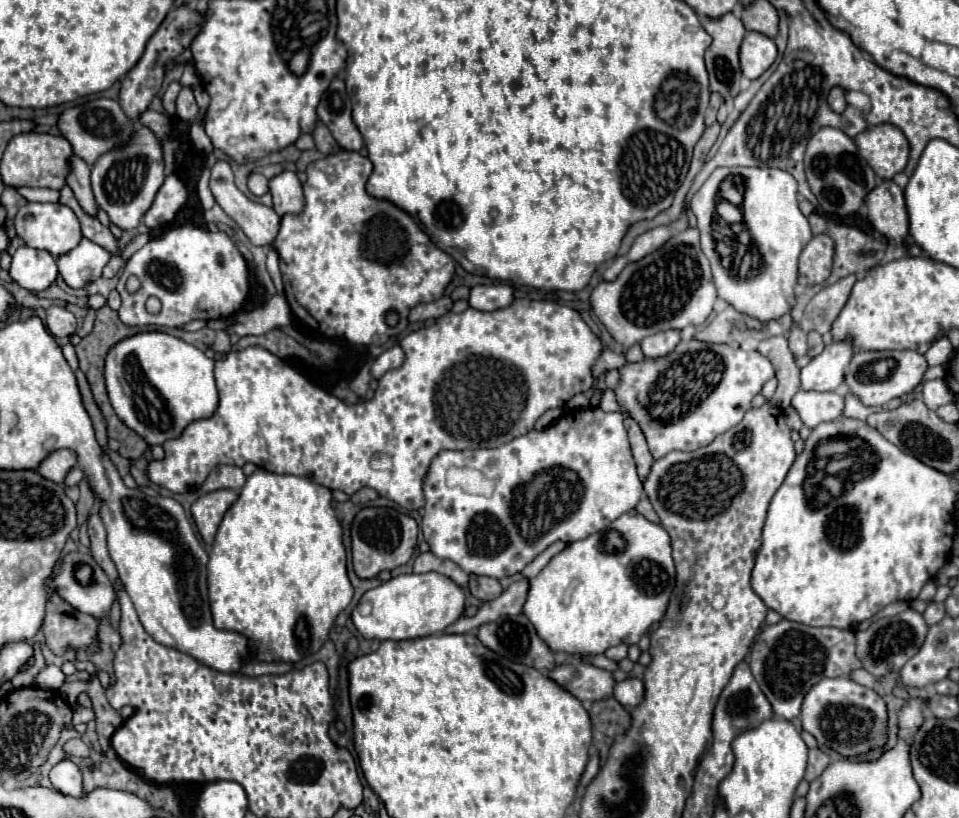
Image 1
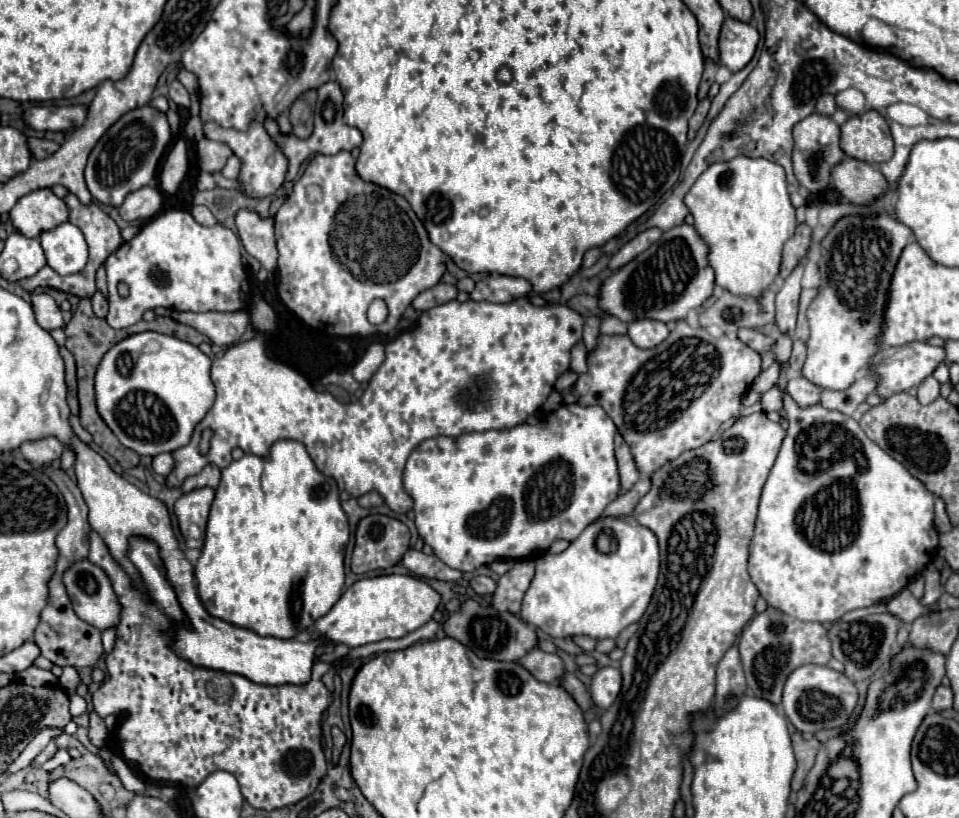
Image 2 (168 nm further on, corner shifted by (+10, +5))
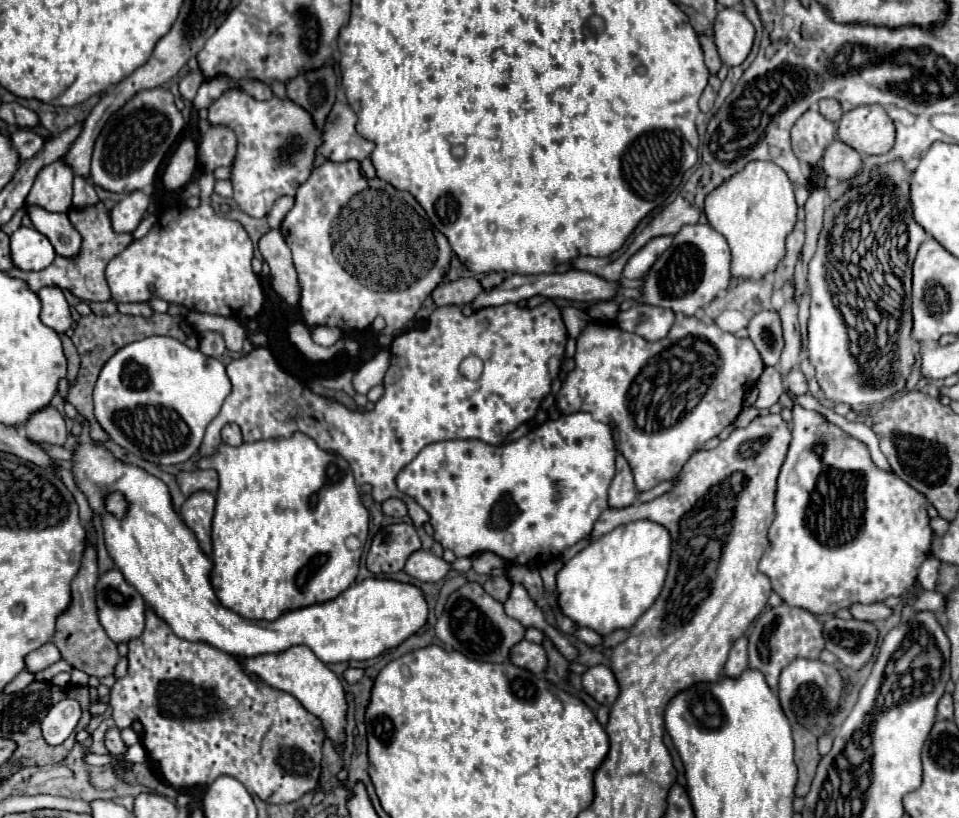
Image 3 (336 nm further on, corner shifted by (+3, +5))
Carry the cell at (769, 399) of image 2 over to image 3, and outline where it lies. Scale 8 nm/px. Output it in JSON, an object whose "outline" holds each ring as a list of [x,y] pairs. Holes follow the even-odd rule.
{"outline":[[[765,367],[765,373],[757,381],[757,387],[759,387],[759,399],[755,401],[757,409],[769,409],[785,393],[783,379],[775,371],[779,371],[779,369],[777,367]]]}

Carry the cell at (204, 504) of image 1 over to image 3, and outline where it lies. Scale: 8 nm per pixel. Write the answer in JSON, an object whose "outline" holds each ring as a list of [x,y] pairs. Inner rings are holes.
{"outline":[[[197,491],[181,507],[183,523],[195,533],[201,551],[211,557],[211,523],[215,513],[215,495],[209,491]]]}

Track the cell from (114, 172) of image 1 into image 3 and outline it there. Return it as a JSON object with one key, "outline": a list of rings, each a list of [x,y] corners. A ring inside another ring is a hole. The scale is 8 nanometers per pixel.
{"outline":[[[157,87],[137,93],[107,121],[101,135],[97,137],[91,161],[93,183],[111,193],[127,193],[153,185],[155,173],[171,149],[171,143],[175,143],[179,131],[183,129],[183,123],[185,121],[169,91]]]}

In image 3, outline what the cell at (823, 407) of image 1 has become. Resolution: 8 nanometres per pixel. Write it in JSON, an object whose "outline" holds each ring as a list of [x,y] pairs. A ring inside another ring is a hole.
{"outline":[[[793,369],[793,371],[785,377],[785,387],[787,387],[789,391],[793,391],[795,395],[805,395],[805,393],[809,393],[809,389],[807,389],[807,379],[805,379],[805,375],[803,375],[799,369]]]}

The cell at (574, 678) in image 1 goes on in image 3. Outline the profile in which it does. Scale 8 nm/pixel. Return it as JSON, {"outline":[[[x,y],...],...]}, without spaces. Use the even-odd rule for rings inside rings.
{"outline":[[[525,639],[511,649],[511,661],[517,667],[523,667],[535,675],[543,675],[547,669],[547,653],[543,645],[537,645]]]}

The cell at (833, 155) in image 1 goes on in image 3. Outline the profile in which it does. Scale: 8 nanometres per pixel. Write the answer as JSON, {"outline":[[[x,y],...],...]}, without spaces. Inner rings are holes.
{"outline":[[[807,109],[791,129],[793,153],[799,161],[807,163],[809,167],[815,167],[821,161],[827,143],[835,139],[835,131],[835,123],[823,119],[823,115],[819,115],[817,109]]]}

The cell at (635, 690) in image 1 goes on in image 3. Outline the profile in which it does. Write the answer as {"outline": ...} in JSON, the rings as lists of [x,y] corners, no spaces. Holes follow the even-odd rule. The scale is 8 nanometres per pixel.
{"outline":[[[595,665],[583,675],[585,691],[601,705],[611,705],[615,695],[619,695],[619,687],[615,687],[615,675],[607,665]]]}

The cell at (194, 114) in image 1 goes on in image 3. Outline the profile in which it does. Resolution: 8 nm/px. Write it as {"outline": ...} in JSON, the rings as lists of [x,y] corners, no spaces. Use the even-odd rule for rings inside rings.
{"outline":[[[193,71],[193,73],[189,73],[187,77],[183,77],[181,83],[179,83],[179,91],[181,91],[183,99],[193,101],[193,99],[195,99],[195,93],[197,93],[197,89],[199,89],[199,85],[201,85],[203,81],[205,81],[205,77],[203,77],[199,71]]]}

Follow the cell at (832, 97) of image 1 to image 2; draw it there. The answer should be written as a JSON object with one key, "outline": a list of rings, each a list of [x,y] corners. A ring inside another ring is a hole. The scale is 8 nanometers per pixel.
{"outline":[[[822,95],[822,97],[816,101],[816,111],[818,111],[820,115],[826,115],[826,117],[834,115],[834,111],[836,111],[834,95]]]}

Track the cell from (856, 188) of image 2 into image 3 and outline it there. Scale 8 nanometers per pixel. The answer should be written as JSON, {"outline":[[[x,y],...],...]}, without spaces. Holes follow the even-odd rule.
{"outline":[[[835,139],[825,151],[821,167],[829,177],[847,181],[847,179],[853,179],[855,175],[861,173],[863,161],[855,149],[851,149],[849,145]]]}

